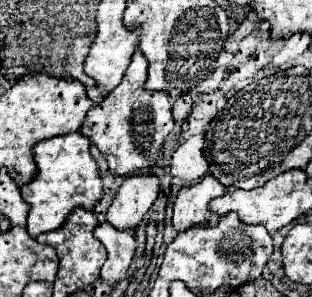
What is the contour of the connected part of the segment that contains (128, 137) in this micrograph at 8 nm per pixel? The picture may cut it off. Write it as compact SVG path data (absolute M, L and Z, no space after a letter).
M135 49L123 81L99 105L89 109L85 123L79 129L107 157L109 169L115 175L125 177L135 173L149 173L159 157L159 147L163 139L173 129L169 95L159 91L159 103L155 103L153 101L155 93L143 89L145 79L147 79L147 61L143 53Z

